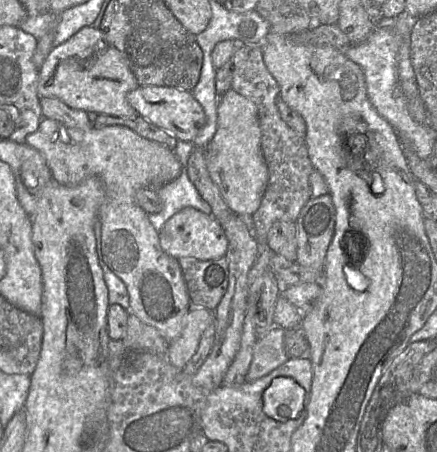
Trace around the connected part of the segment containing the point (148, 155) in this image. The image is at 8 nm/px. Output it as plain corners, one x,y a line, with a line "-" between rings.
42,117
38,128
35,132
26,136
25,144
28,146
38,150
45,158
46,163
51,171
52,180
56,183
64,186
76,186
83,182
86,178
90,176
97,176
99,177
105,186
105,199
101,204
99,211
98,211
98,218
97,220
101,224
101,252
102,252
102,259
105,264
116,274
126,285
127,292
129,295
129,309
128,311
134,314
137,318
139,318
143,323
154,327
158,332
169,342
177,339
183,329
183,321
184,318
191,307
190,298
188,295
186,283
183,277
182,269
180,267
179,261
170,255
168,255
161,247
159,241
159,234
158,231
153,228
151,222
148,218
148,213
146,213
137,203
136,201
136,192
141,188
157,188
161,185
164,185
170,181
175,180
180,172
181,172
181,164
174,154
174,152
169,149
168,147
151,141
147,140
137,133
135,133
130,128
119,126
119,125
112,125
106,127
96,127
93,126
88,130
78,129
78,128
69,128
64,126
62,123

